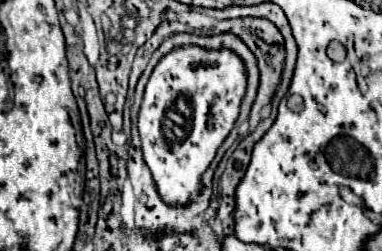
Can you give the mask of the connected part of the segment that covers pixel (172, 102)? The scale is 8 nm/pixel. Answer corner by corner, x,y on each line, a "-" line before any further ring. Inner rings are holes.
186,46
184,50
174,50
174,52
166,54
158,62
156,70
152,72
152,76
150,76
150,80
146,84
144,100
142,100
140,114
138,114
138,130
140,130
140,138
142,138
142,156
144,156
144,162
148,164
150,172
152,172
156,190
158,190
158,194
160,194
160,198
162,198
164,204
168,204
168,206
188,206
194,200
194,194
202,192
202,188
204,188
202,186
202,174
208,170
210,162
216,156
216,150
222,146
222,142
226,140
226,136
234,128
234,122
236,122
238,112
240,112
240,102
242,102
244,90
246,90
246,70
244,70
244,64
234,54
228,54
228,50
216,50
214,52
214,50
200,50
196,46

